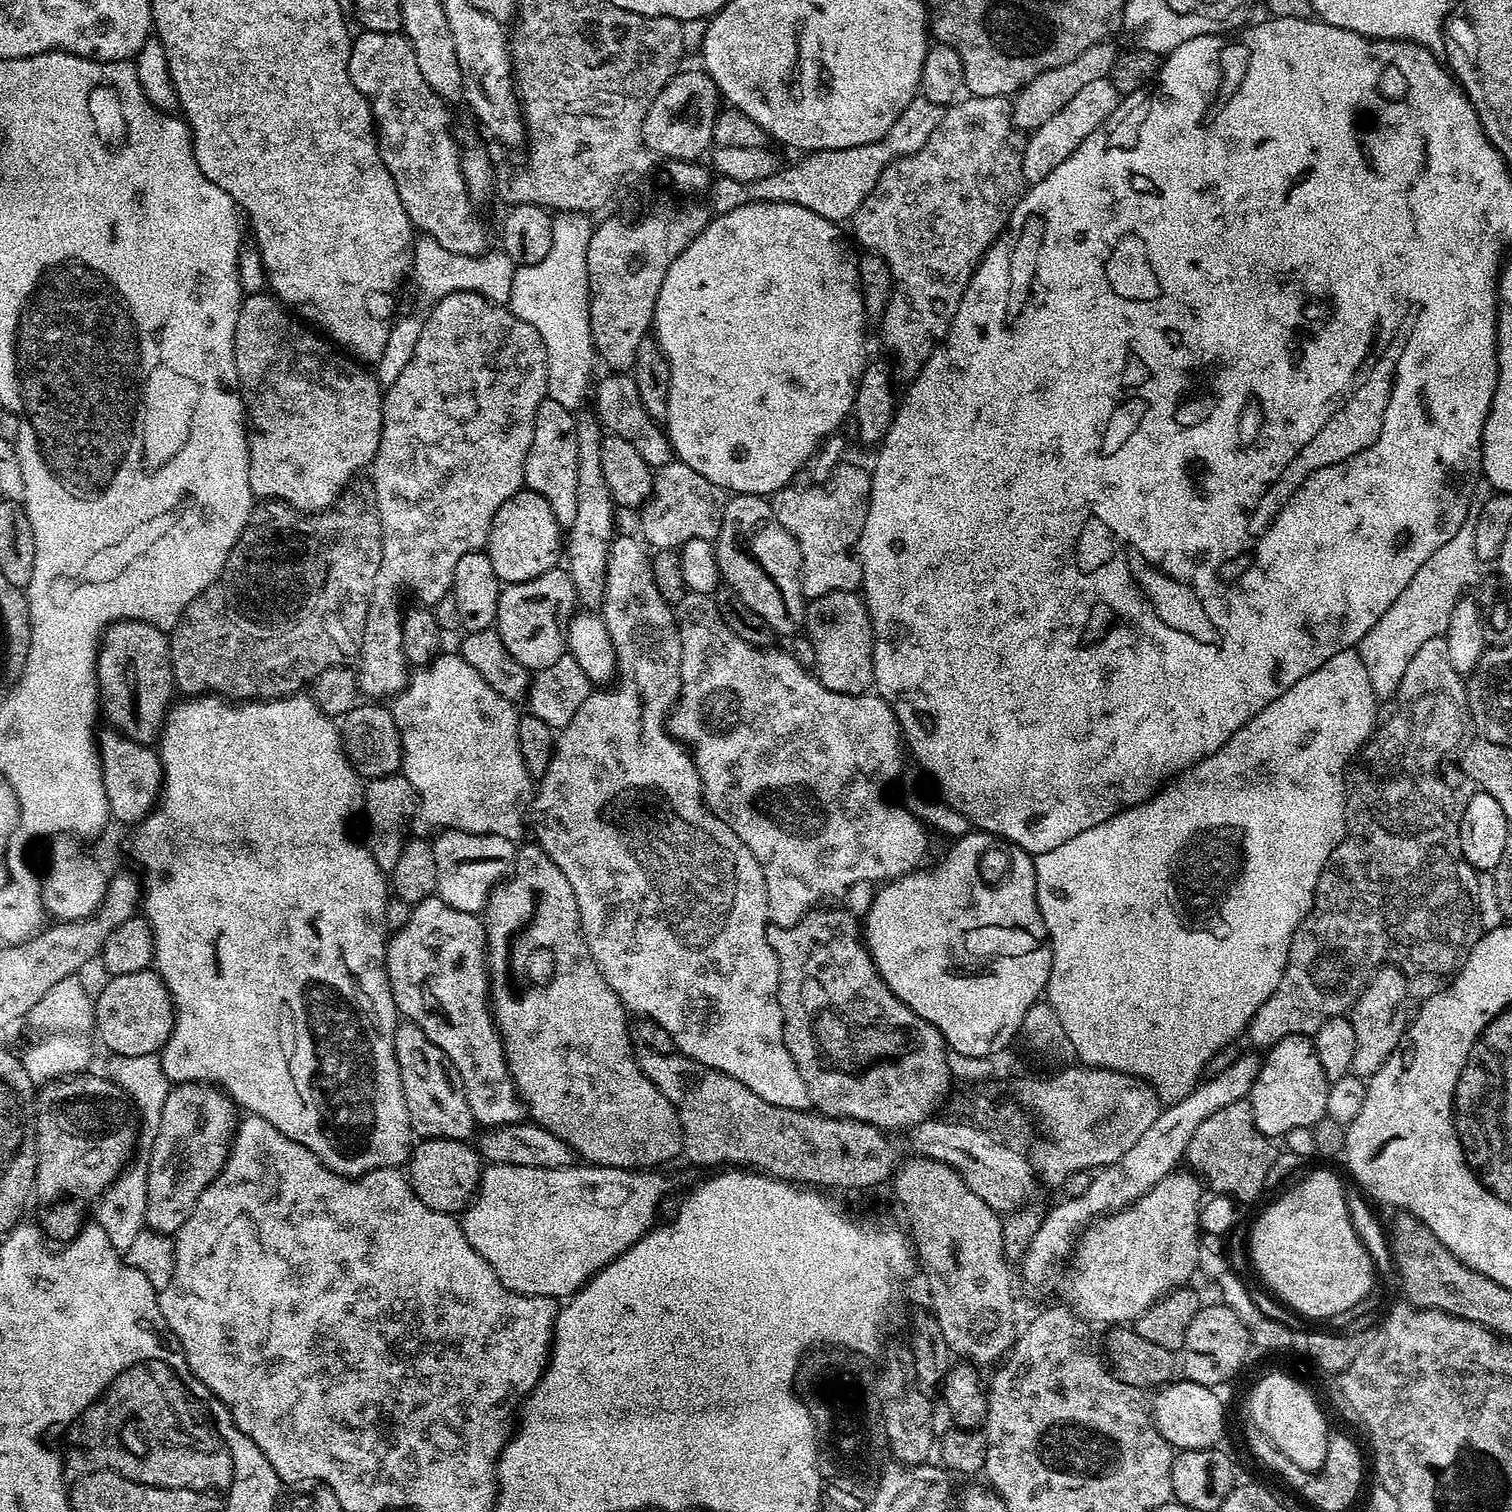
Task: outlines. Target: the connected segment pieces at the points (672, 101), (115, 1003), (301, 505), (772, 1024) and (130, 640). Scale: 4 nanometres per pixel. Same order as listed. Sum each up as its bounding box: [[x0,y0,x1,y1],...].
[[642,72,722,161],[94,970,176,1055],[234,291,384,514],[530,535,812,1112],[96,620,174,745]]

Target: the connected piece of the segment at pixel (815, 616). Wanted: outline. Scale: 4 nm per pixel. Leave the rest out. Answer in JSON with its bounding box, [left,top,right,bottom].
[804,592,874,696]

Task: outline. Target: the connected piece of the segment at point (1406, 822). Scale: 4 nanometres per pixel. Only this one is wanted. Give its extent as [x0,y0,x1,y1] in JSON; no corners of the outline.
[1246,636,1482,1049]

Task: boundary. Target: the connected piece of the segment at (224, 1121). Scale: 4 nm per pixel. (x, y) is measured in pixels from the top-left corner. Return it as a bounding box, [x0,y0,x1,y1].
[146,1084,238,1235]

